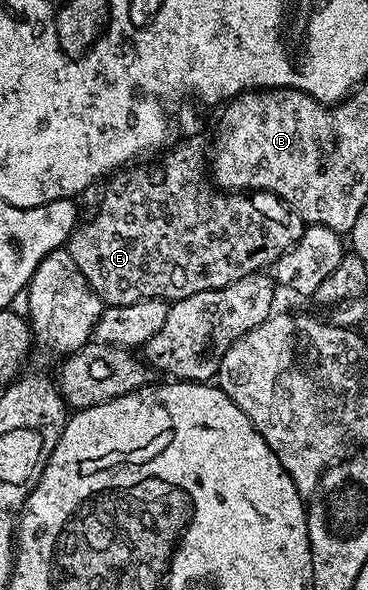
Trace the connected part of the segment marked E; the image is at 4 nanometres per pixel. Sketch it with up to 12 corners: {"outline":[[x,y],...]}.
{"outline":[[183,141],[130,167],[67,241],[104,306],[170,303],[274,266],[303,218],[207,189]]}

